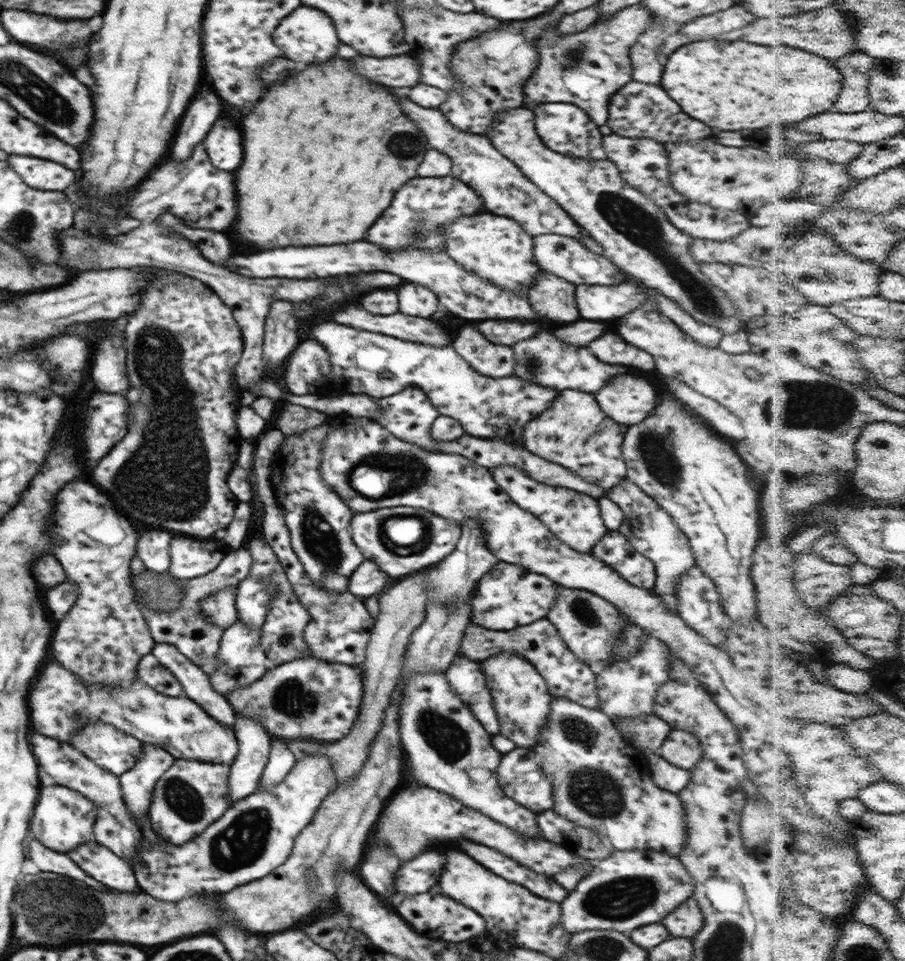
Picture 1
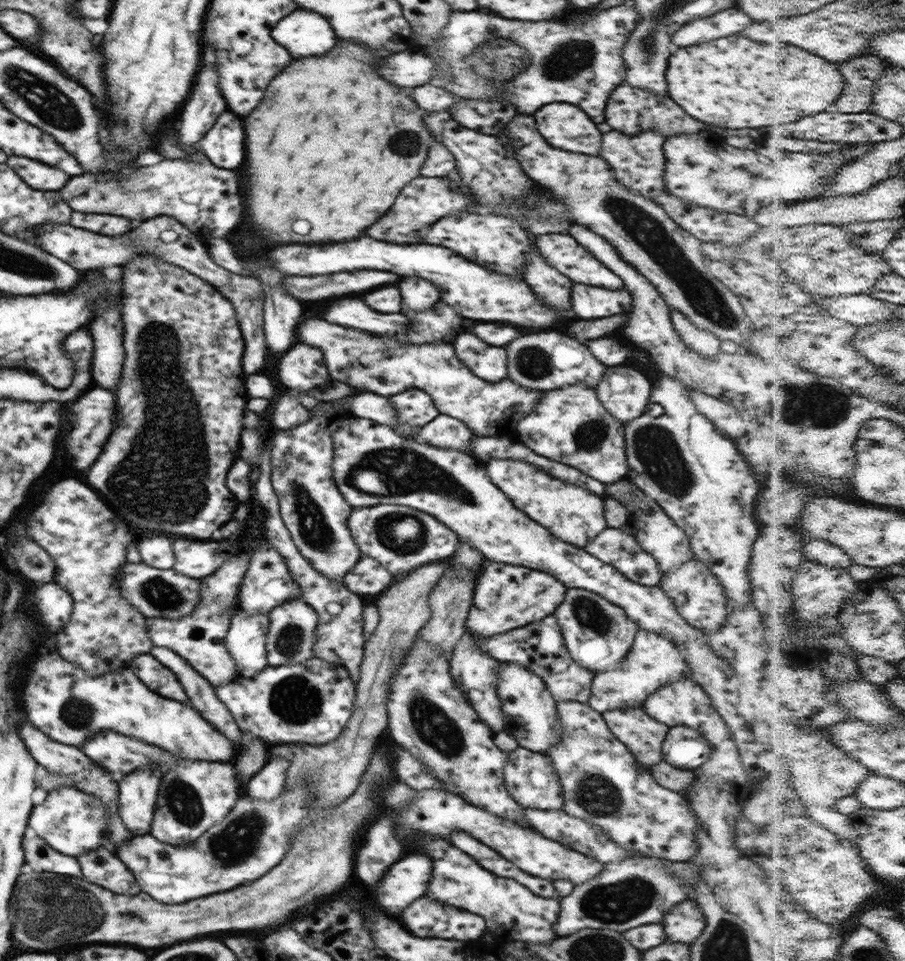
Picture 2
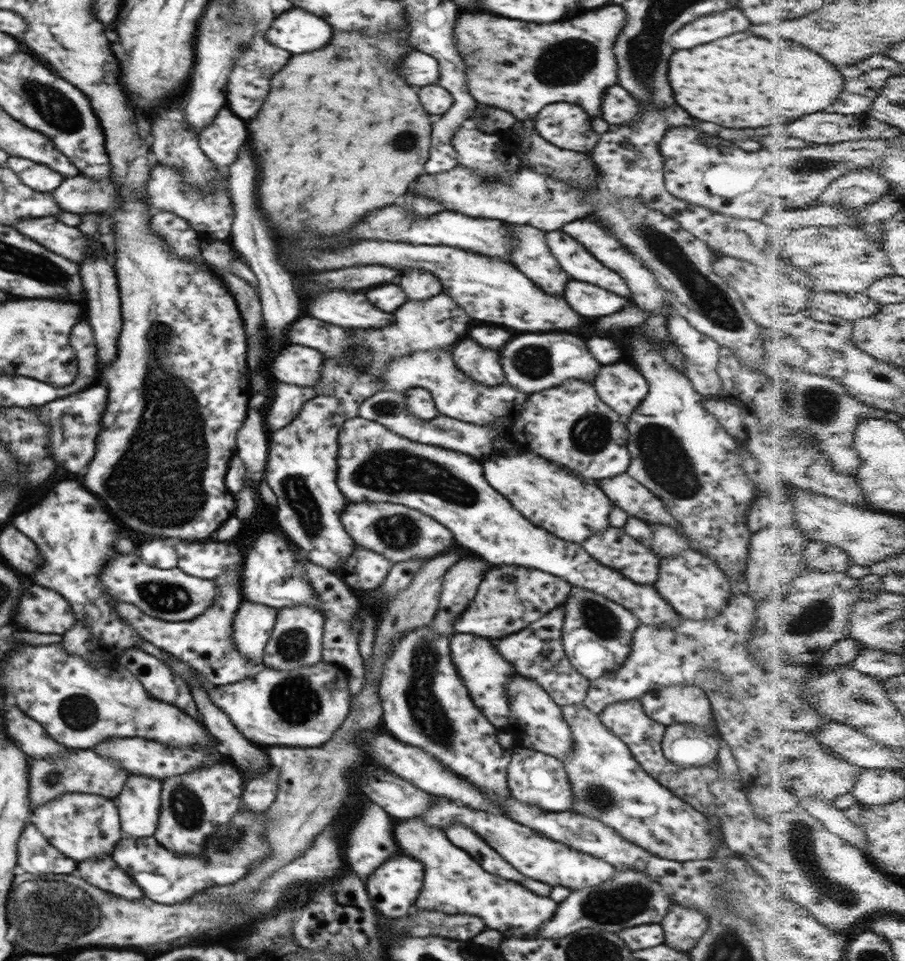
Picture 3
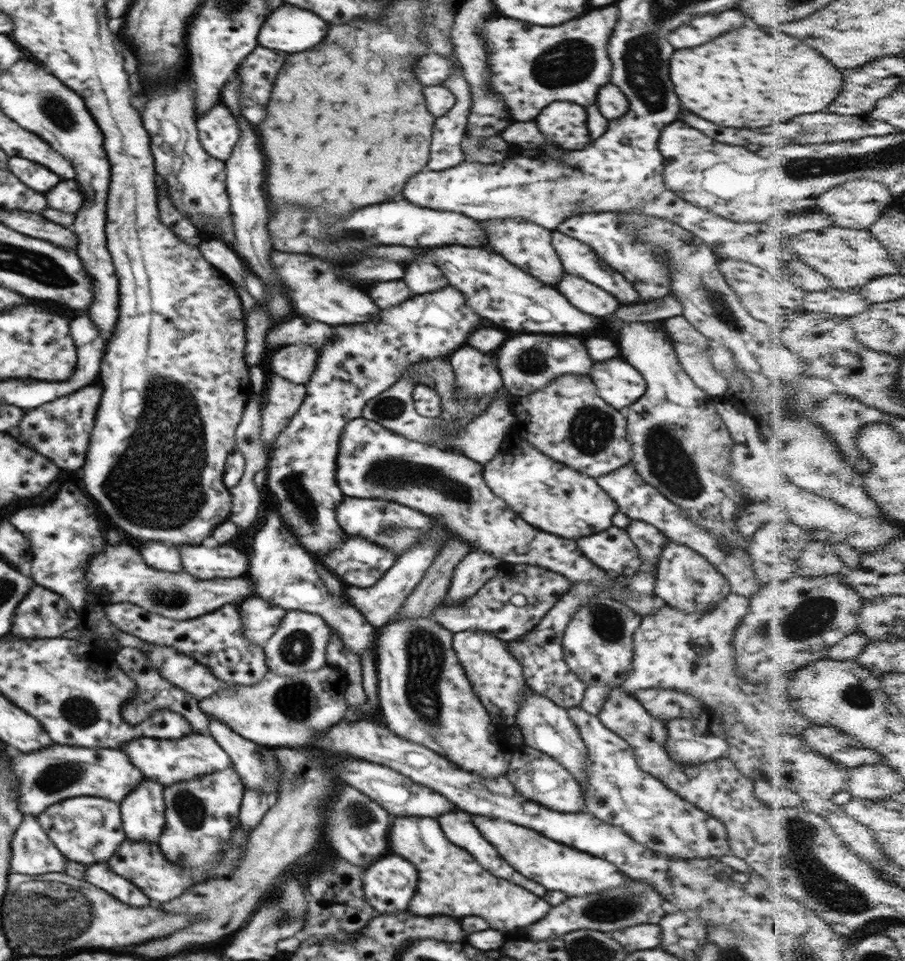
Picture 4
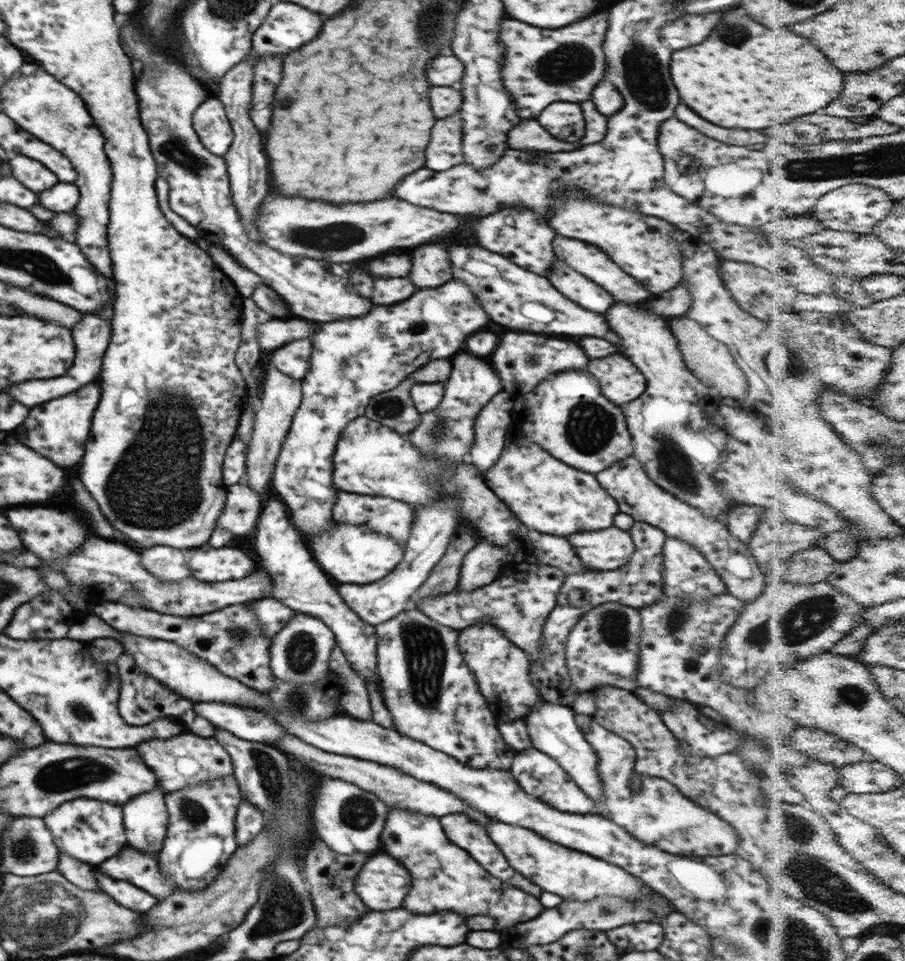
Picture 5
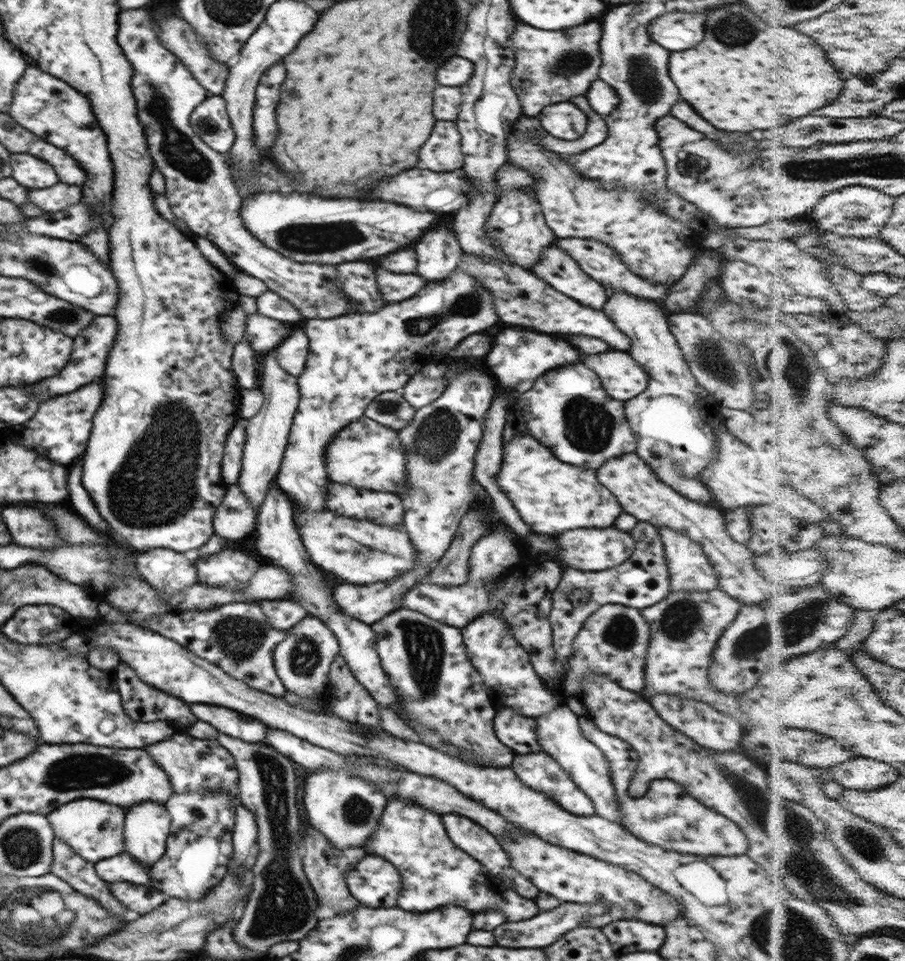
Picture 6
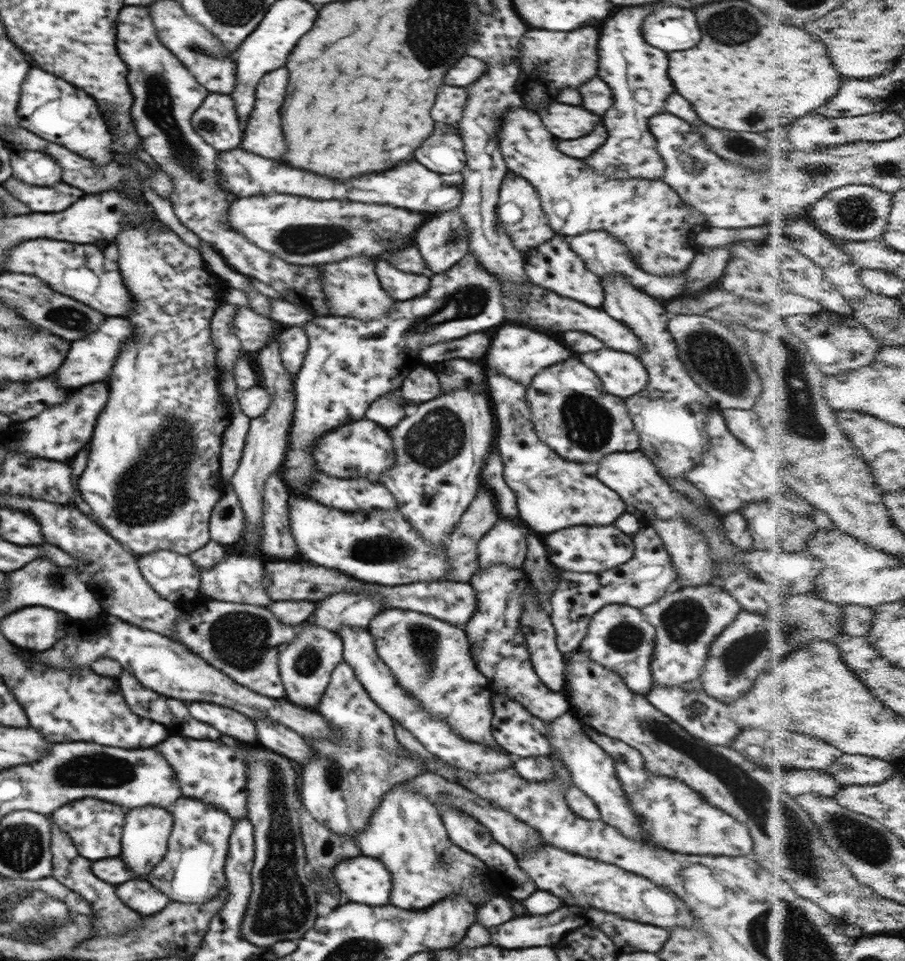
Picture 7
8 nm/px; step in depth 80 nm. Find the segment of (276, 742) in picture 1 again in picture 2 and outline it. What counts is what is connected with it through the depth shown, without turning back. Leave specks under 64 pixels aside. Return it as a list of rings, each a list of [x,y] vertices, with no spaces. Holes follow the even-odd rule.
[[[269,757],[267,763],[256,776],[250,779],[243,793],[254,800],[274,800],[285,786],[289,762],[282,757]]]

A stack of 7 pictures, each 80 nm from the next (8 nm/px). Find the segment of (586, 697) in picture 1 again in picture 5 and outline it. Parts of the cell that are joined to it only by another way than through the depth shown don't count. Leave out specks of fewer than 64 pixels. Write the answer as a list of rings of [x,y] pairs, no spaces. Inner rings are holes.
[[[636,521],[627,531],[635,545],[634,553],[626,566],[618,570],[587,570],[578,574],[566,574],[564,585],[558,590],[556,606],[549,612],[543,624],[543,643],[540,663],[530,661],[529,677],[542,698],[549,703],[571,706],[579,697],[579,690],[570,678],[566,665],[565,642],[571,628],[591,608],[605,602],[618,601],[620,606],[630,607],[630,612],[652,605],[664,598],[663,545],[666,534],[647,522]]]

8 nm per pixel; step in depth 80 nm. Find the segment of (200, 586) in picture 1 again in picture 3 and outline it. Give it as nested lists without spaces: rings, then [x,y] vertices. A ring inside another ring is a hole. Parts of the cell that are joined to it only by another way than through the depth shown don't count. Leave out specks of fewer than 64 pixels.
[[[226,571],[220,578],[214,578],[218,587],[217,599],[201,615],[192,620],[170,621],[155,619],[153,616],[144,615],[134,604],[117,603],[118,616],[130,625],[130,628],[139,634],[143,640],[157,646],[162,651],[189,664],[196,672],[199,672],[207,682],[213,686],[240,682],[257,675],[263,668],[263,663],[248,661],[233,639],[233,620],[243,601],[241,595],[241,571]]]

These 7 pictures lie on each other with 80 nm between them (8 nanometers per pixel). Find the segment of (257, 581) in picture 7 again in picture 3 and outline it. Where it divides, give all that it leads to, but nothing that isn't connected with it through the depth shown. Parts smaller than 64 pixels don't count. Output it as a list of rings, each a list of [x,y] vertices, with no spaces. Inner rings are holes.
[[[178,541],[173,543],[178,560],[177,567],[189,576],[213,580],[226,571],[238,571],[246,555],[230,542]]]

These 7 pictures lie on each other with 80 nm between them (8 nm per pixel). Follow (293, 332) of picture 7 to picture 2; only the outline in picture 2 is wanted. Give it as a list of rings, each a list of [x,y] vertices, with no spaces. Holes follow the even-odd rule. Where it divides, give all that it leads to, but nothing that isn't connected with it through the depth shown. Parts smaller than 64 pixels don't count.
[[[297,342],[278,359],[277,374],[284,387],[307,392],[331,380],[323,352],[309,344]]]

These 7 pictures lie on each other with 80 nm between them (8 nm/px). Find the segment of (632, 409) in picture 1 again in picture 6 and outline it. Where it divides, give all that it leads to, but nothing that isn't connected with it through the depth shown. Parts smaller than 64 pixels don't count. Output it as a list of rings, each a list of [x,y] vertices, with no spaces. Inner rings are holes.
[[[611,349],[604,354],[586,356],[582,362],[599,376],[606,394],[614,400],[630,400],[646,390],[648,384],[646,371],[626,351]]]

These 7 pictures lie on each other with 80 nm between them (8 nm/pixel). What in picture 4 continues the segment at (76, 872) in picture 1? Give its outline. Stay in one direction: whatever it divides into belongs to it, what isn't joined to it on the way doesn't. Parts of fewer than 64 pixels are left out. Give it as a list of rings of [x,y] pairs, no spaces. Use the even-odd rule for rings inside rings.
[[[25,814],[23,823],[17,828],[11,840],[12,858],[9,872],[38,876],[46,872],[65,872],[68,859],[54,846],[48,835],[41,829],[37,817]]]

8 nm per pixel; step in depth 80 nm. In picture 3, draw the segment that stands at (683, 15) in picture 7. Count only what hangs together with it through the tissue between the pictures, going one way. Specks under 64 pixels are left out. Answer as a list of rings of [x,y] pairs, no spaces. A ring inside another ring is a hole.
[[[724,10],[724,12],[716,12],[710,16],[702,16],[690,24],[686,24],[684,28],[680,28],[678,32],[672,34],[670,44],[676,50],[682,48],[694,48],[736,32],[744,32],[750,26],[748,18],[740,12],[740,10]]]

